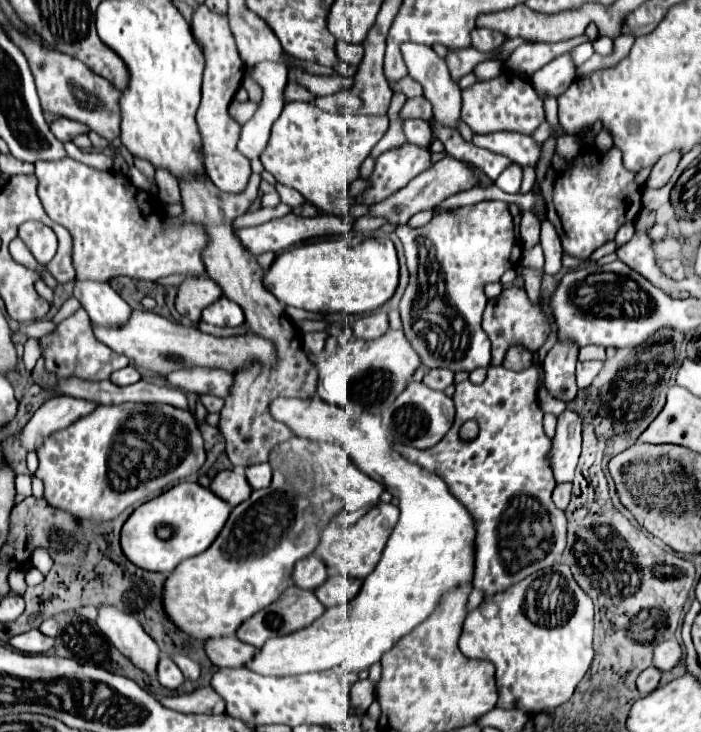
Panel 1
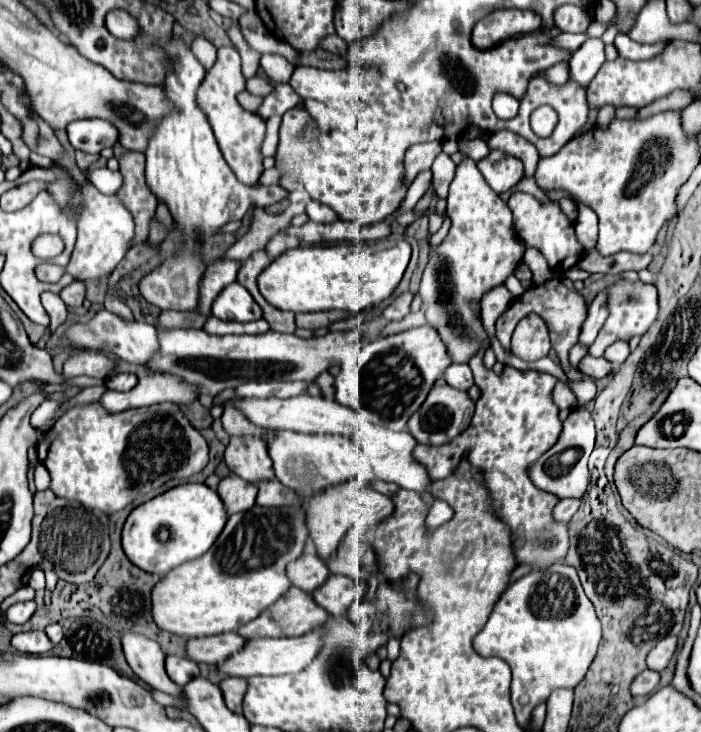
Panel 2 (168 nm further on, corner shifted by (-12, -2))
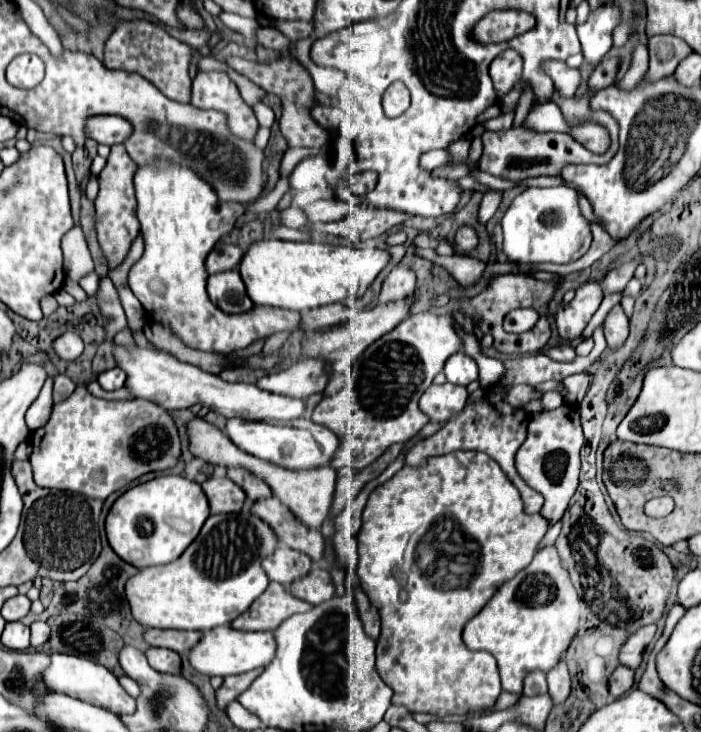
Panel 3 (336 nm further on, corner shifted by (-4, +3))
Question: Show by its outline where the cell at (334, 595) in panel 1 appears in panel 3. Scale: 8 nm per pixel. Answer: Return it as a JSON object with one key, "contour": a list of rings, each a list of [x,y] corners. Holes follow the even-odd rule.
{"contour":[[[312,568],[312,572],[304,576],[304,580],[296,580],[296,584],[290,584],[290,590],[292,596],[302,598],[314,606],[330,600],[336,594],[330,572],[324,568]]]}

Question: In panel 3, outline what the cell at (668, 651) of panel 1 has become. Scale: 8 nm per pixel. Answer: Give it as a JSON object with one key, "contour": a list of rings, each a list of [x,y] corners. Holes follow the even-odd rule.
{"contour":[[[646,626],[638,630],[634,636],[630,636],[628,644],[624,644],[620,652],[620,662],[628,668],[638,668],[642,664],[642,652],[652,642],[654,634],[656,634],[656,626]]]}

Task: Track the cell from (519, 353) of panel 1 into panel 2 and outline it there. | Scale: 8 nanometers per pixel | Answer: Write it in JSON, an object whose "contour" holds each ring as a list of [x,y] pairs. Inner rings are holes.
{"contour":[[[540,317],[522,319],[512,335],[510,349],[524,361],[536,361],[546,357],[550,351],[550,337],[546,323]]]}

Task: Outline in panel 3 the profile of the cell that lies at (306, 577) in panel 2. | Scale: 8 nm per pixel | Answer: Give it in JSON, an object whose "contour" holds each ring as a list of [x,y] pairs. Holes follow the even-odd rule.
{"contour":[[[280,546],[268,560],[264,560],[264,570],[268,572],[268,578],[284,586],[290,586],[298,578],[304,578],[310,572],[310,568],[310,556],[288,546]]]}

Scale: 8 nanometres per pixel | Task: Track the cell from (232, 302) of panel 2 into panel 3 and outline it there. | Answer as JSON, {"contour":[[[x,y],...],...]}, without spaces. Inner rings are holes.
{"contour":[[[238,270],[208,276],[208,296],[220,310],[228,314],[240,314],[254,308]]]}

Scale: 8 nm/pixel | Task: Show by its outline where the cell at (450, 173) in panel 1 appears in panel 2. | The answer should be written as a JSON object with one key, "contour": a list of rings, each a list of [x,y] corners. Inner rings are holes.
{"contour":[[[492,149],[488,153],[488,157],[478,161],[478,169],[484,175],[486,183],[496,193],[504,193],[504,191],[512,189],[524,177],[522,161],[504,151],[498,151],[498,149]]]}

